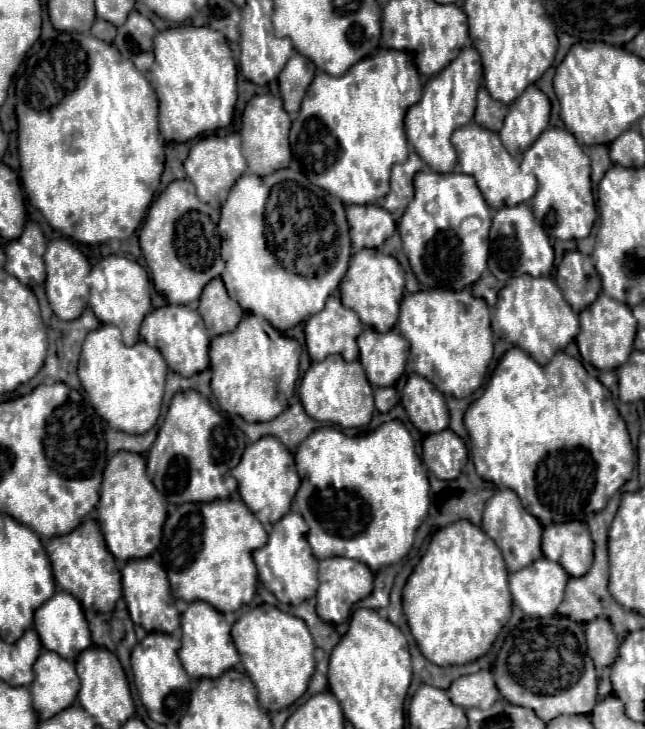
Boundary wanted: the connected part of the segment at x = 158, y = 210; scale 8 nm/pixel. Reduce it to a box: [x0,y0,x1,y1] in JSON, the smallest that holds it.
[139,179,224,305]

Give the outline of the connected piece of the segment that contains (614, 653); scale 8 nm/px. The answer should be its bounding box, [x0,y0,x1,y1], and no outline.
[586,617,618,669]

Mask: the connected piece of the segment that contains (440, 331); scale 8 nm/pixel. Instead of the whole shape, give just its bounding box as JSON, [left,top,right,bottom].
[396,291,494,399]

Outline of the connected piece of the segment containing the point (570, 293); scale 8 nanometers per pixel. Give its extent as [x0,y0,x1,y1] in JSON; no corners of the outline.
[556,251,600,313]

